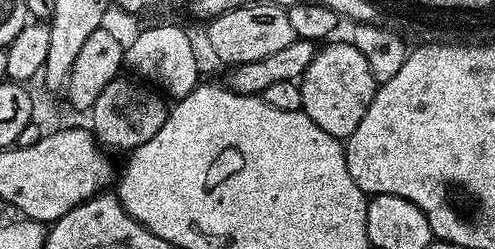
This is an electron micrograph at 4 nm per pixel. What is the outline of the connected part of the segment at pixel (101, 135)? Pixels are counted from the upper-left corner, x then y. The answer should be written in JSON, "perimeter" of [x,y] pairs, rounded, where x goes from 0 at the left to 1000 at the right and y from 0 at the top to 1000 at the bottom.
{"perimeter":[[[238,305],[222,321],[222,337],[206,353],[198,402],[190,402],[182,446],[182,470],[186,470],[182,518],[194,542],[194,566],[204,590],[220,606],[265,610],[273,602],[277,586],[303,562],[311,530],[319,530],[319,514],[327,514],[327,498],[335,498],[339,478],[341,414],[307,345],[267,305],[251,309]]]}

